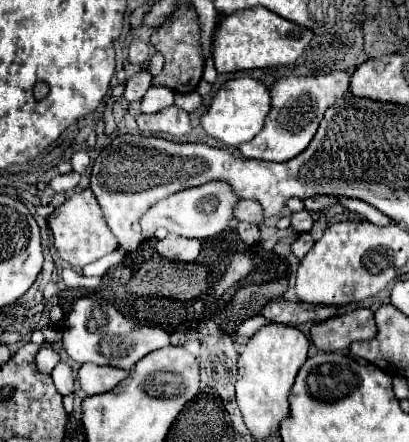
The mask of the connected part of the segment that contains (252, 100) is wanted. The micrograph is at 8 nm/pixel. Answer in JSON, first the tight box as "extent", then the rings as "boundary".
{"extent":[200,77,270,145],"boundary":[[[236,77],[236,79],[226,81],[216,91],[210,105],[204,109],[200,123],[202,123],[202,129],[210,137],[222,141],[224,145],[240,145],[260,133],[264,125],[264,117],[268,115],[268,109],[270,109],[268,87],[264,87],[260,81],[250,79],[250,77]]]}

